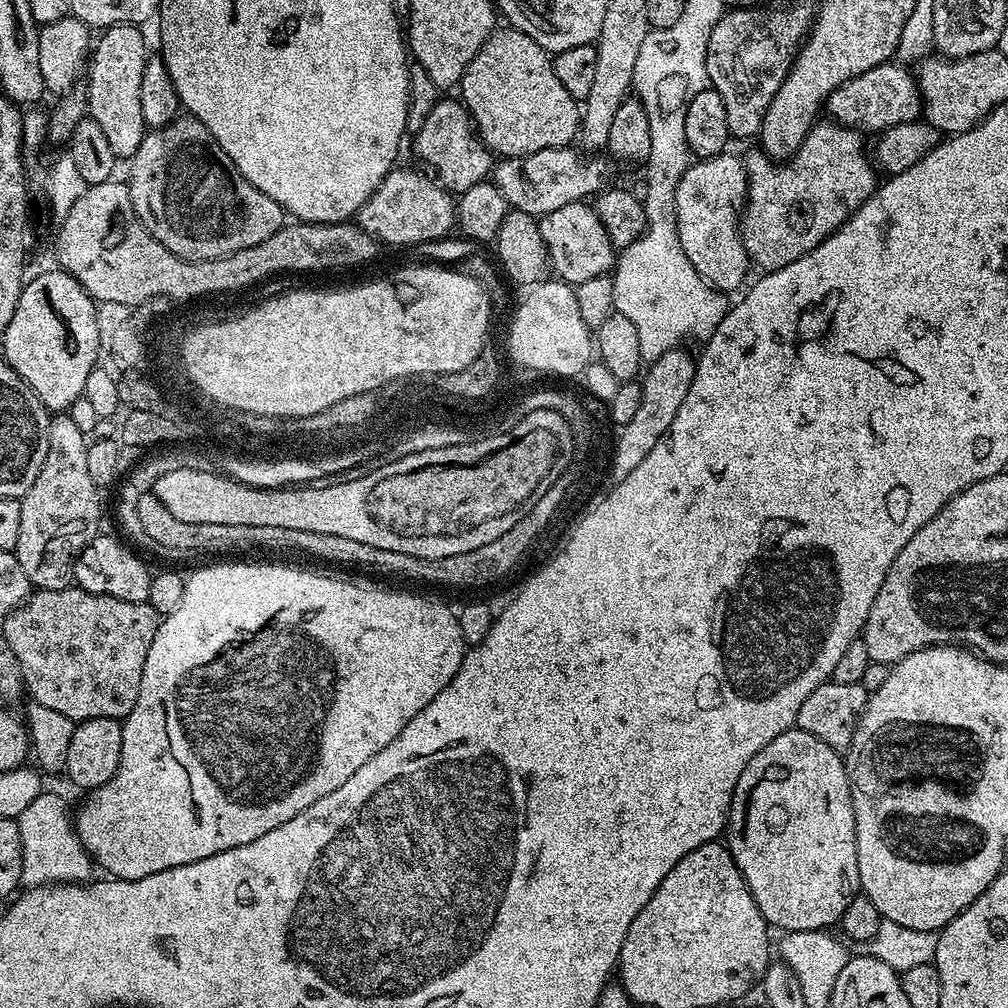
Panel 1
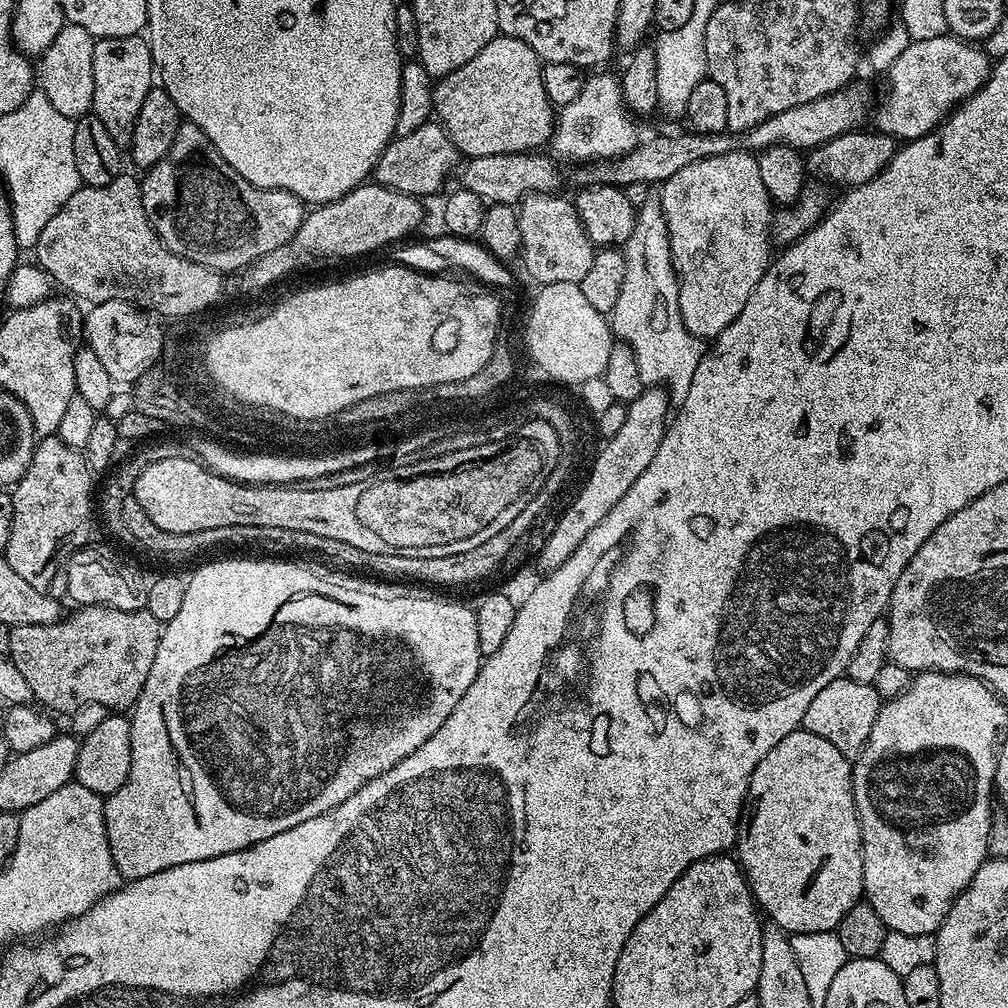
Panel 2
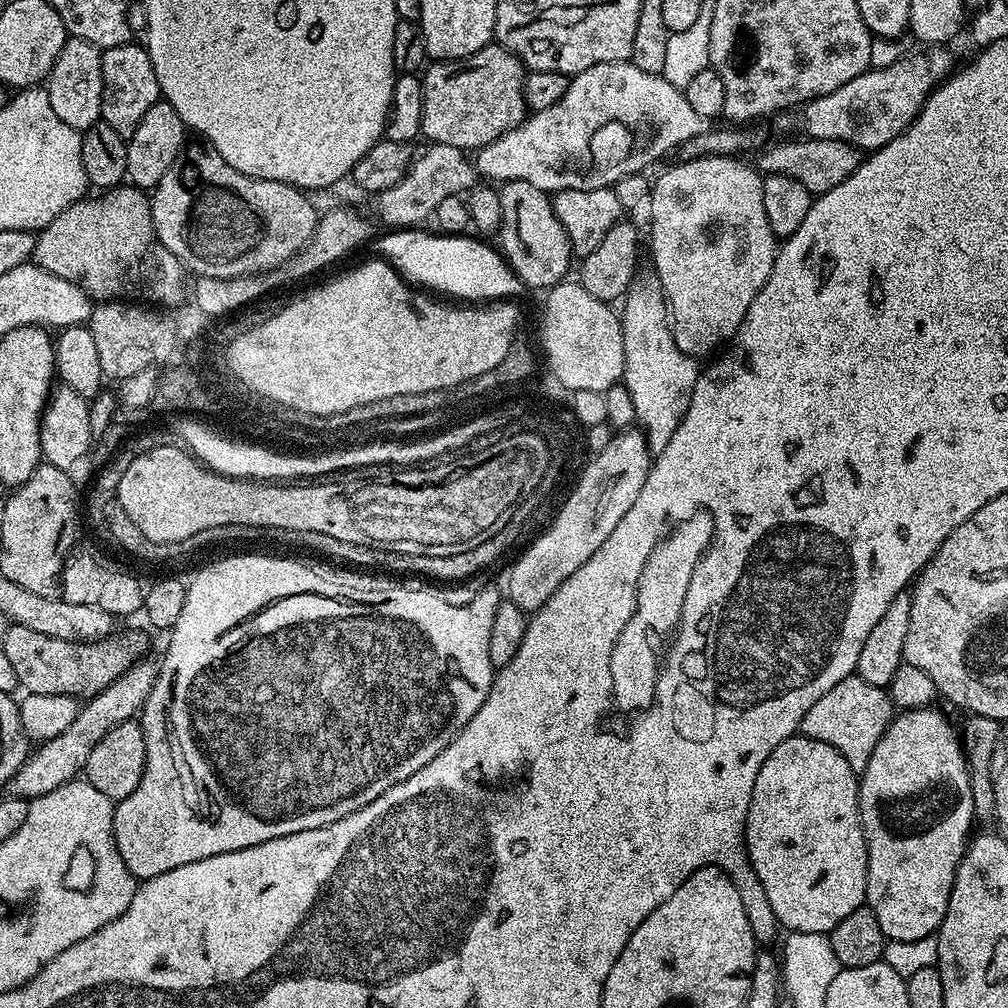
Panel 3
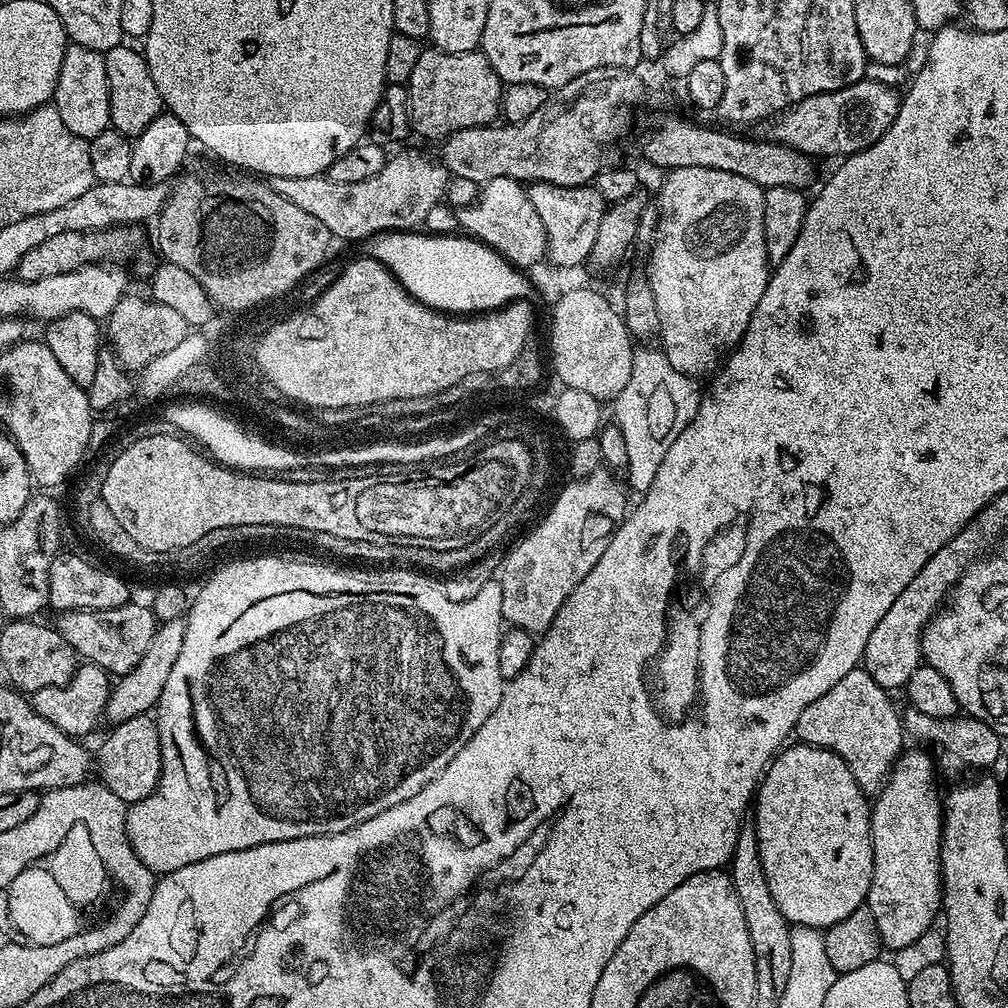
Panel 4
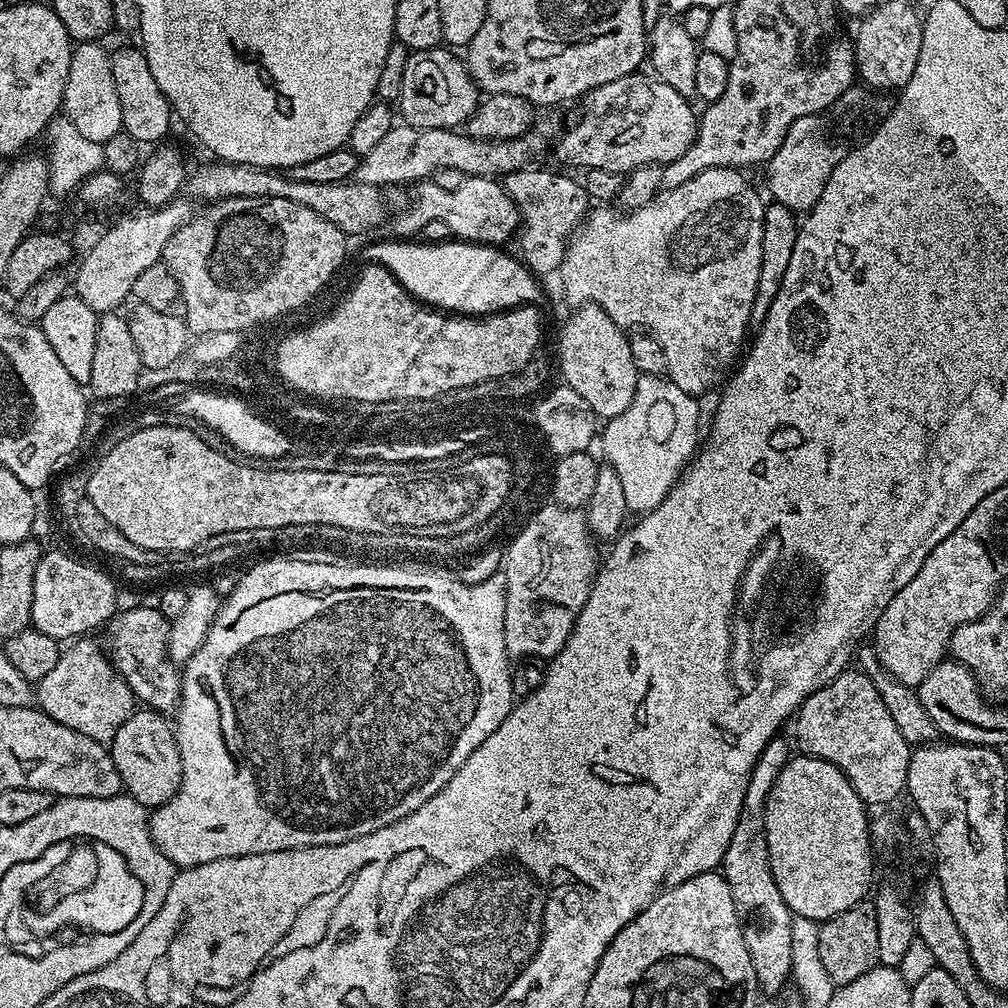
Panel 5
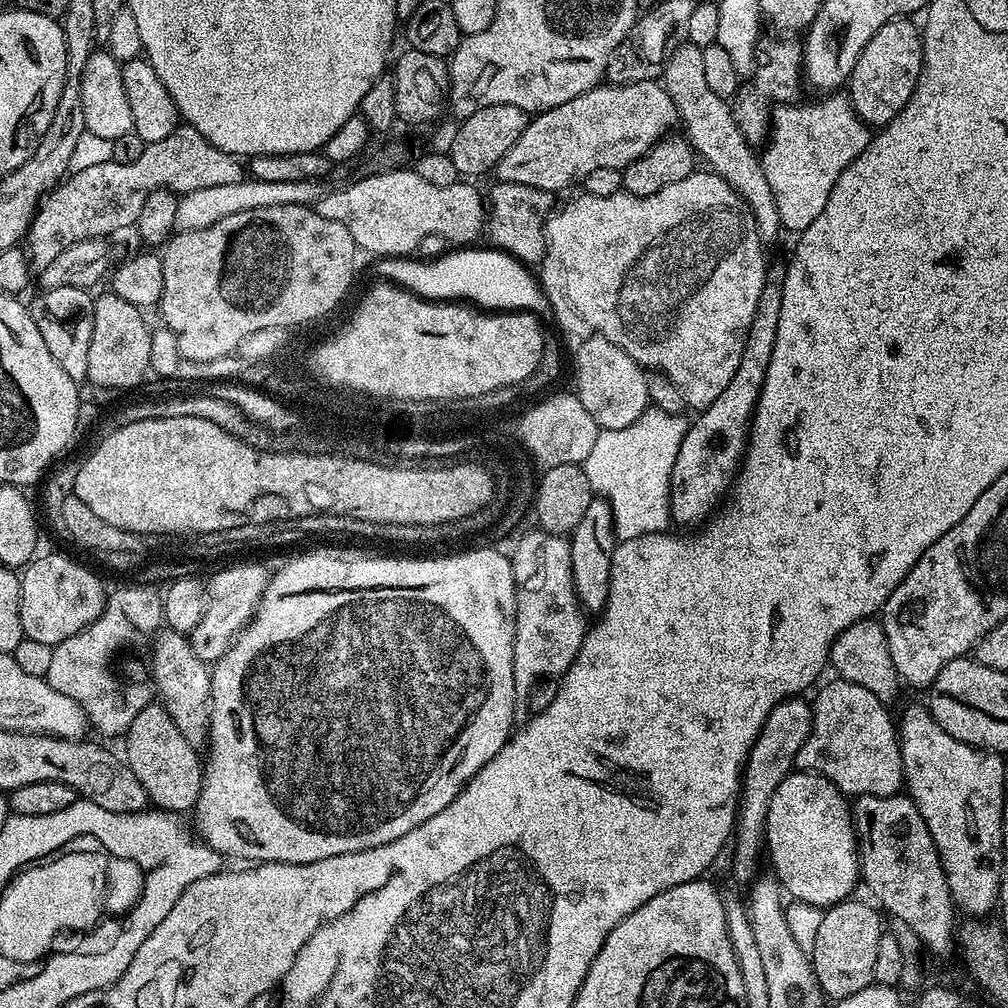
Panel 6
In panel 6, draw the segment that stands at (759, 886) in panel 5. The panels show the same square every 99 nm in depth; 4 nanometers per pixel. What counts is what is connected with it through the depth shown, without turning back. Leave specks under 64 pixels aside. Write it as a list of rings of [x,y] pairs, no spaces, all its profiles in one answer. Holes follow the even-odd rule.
[[[804,698],[780,701],[774,710],[770,710],[758,738],[752,743],[742,773],[734,843],[731,845],[732,876],[736,880],[751,882],[761,871],[760,856],[762,860],[766,852],[766,818],[770,810],[770,798],[774,798],[774,790],[778,790],[778,786],[796,768],[798,750],[802,750],[802,742],[810,738],[813,711],[813,705],[809,701],[807,704]]]

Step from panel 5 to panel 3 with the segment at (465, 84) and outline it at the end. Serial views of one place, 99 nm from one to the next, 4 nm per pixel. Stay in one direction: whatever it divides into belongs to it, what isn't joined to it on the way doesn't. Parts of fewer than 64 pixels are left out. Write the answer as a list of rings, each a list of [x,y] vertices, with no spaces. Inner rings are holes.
[[[493,42],[461,60],[437,60],[423,69],[423,139],[463,150],[475,150],[502,138],[526,118],[524,77],[526,69],[512,52]]]

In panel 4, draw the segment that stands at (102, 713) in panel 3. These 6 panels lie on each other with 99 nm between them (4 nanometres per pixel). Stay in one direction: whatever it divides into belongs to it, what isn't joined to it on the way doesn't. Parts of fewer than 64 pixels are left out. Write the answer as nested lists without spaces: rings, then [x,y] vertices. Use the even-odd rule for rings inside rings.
[[[183,619],[166,620],[156,625],[154,638],[150,638],[150,646],[146,646],[146,654],[142,654],[142,662],[134,666],[125,676],[119,677],[111,685],[104,720],[115,726],[122,722],[130,722],[130,718],[151,713],[160,702],[160,695],[166,686],[166,678],[170,678],[170,670],[182,651],[182,640],[186,638],[186,623]]]

